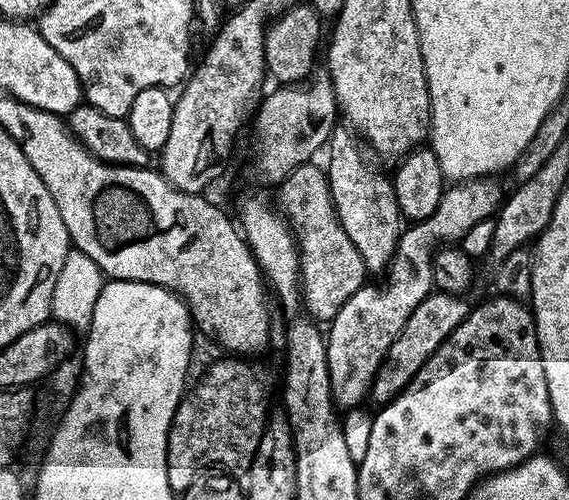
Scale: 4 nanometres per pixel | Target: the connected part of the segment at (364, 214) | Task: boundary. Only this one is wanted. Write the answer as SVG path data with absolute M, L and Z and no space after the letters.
M335 128L328 142L330 162L324 165L324 172L338 221L344 227L348 239L352 239L352 247L360 251L360 259L364 259L367 274L374 275L378 272L381 274L393 259L398 240L402 238L404 218L398 210L391 178L387 174L385 177L384 174L377 173L366 162L361 148L363 146L353 129Z

